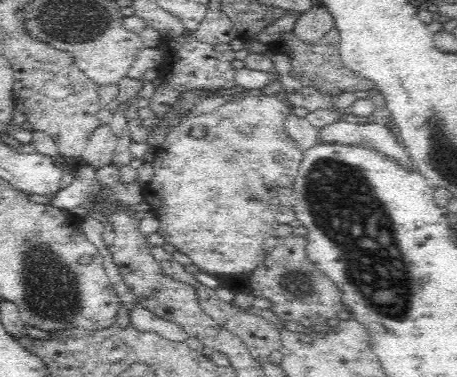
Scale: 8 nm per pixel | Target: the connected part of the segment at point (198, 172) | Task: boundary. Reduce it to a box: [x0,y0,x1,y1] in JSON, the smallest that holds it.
[142,96,305,276]

